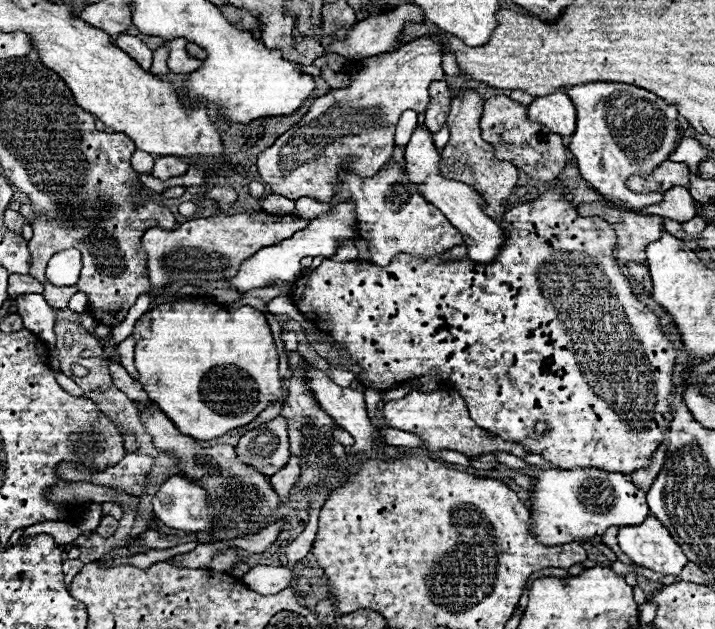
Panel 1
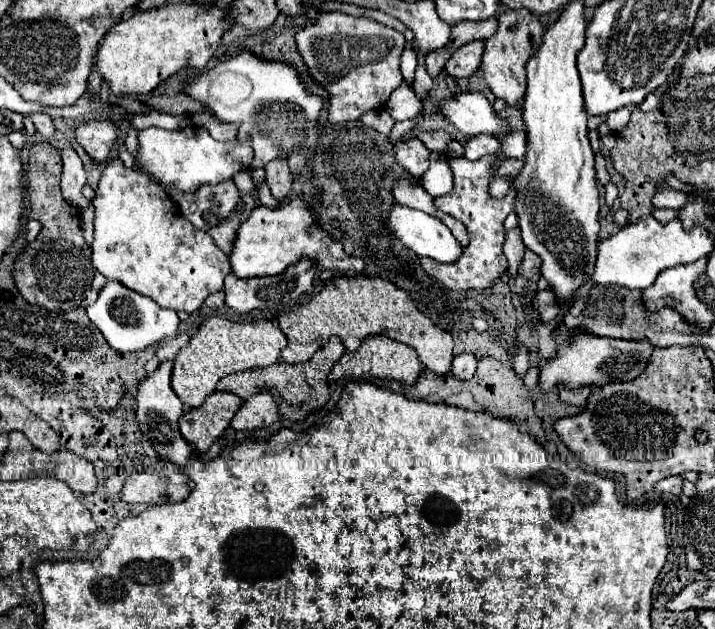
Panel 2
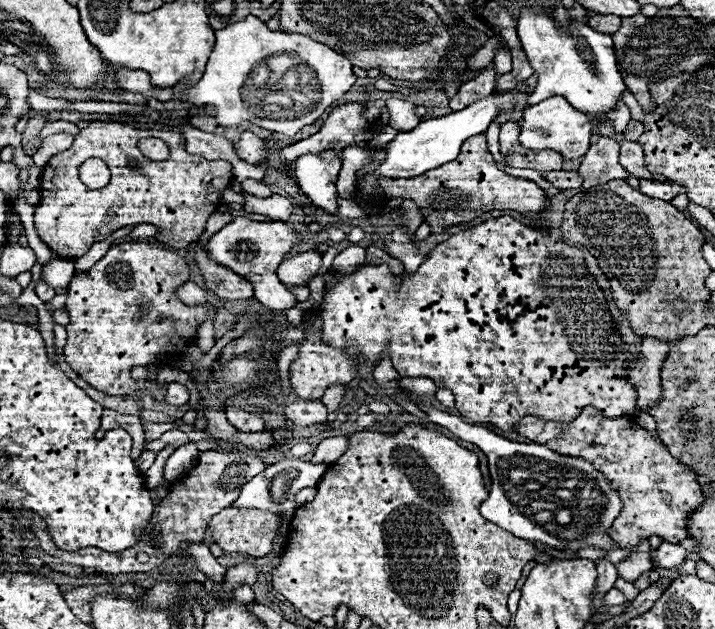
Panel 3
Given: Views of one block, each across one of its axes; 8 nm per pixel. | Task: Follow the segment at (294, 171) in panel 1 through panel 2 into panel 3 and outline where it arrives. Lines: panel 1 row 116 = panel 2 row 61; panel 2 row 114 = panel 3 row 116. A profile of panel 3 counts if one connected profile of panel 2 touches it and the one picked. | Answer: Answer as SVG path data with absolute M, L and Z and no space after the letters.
M342 104L336 106L324 126L310 138L304 138L296 144L290 144L282 150L282 160L292 166L296 158L304 154L314 154L314 152L324 152L328 148L334 148L338 156L342 156L342 150L346 146L354 146L354 136L358 130L368 126L368 122L362 116L364 106L362 104Z

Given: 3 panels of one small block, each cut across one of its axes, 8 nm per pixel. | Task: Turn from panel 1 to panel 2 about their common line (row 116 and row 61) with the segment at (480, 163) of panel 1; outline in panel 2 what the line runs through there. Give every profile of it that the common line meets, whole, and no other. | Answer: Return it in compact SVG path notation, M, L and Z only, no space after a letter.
M474 40L460 46L446 62L446 72L454 78L468 78L480 68L480 58L484 52L484 40Z

